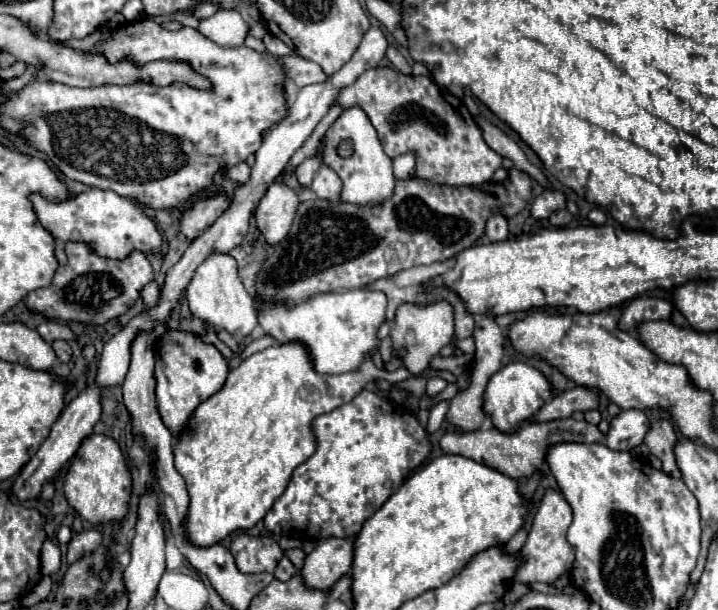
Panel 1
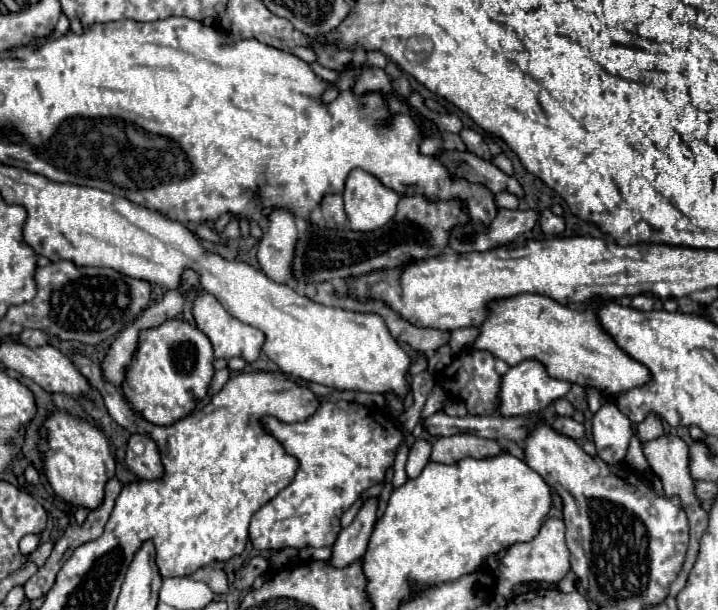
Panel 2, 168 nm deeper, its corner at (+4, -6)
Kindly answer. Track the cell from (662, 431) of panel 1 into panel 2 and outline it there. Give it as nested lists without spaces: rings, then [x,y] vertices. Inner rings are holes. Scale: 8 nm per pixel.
[[[649,414],[639,426],[637,426],[637,438],[641,444],[647,444],[647,440],[657,440],[659,436],[663,436],[663,422],[659,416]]]

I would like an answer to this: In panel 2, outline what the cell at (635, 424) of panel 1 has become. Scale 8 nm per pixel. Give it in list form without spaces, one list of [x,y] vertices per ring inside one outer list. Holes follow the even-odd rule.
[[[605,402],[593,416],[593,440],[597,456],[607,464],[623,462],[629,442],[633,438],[633,424],[619,412],[615,402]]]

